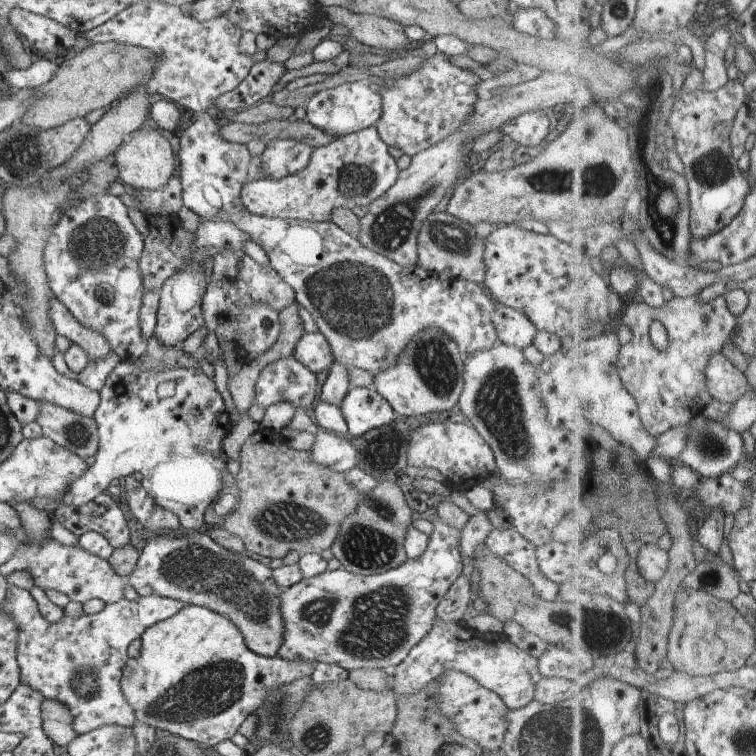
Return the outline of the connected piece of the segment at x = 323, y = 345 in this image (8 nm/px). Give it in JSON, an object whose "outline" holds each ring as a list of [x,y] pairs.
{"outline":[[[319,330],[302,334],[296,343],[293,357],[316,374],[326,370],[335,361],[326,337]]]}

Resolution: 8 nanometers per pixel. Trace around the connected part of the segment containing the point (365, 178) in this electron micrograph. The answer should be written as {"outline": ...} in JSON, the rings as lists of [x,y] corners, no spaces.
{"outline":[[[368,127],[357,133],[336,137],[329,144],[314,147],[306,168],[300,172],[277,181],[262,178],[244,182],[241,188],[243,205],[252,215],[300,219],[313,223],[328,221],[336,207],[352,209],[354,206],[368,206],[396,182],[400,173],[396,160],[388,153],[388,147],[382,142],[376,127]]]}

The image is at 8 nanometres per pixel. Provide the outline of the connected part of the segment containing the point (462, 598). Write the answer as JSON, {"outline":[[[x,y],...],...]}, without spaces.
{"outline":[[[460,575],[448,588],[446,596],[436,606],[436,618],[439,620],[439,609],[444,607],[443,614],[440,615],[443,622],[460,622],[463,620],[471,595],[470,579],[465,575]]]}

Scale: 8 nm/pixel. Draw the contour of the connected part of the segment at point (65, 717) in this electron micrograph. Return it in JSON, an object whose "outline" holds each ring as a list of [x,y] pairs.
{"outline":[[[44,699],[41,704],[42,728],[54,744],[66,748],[78,736],[73,731],[70,711],[61,702]]]}

